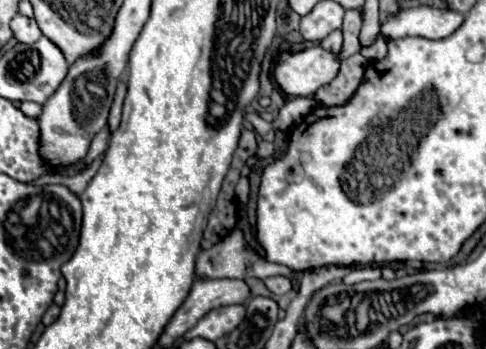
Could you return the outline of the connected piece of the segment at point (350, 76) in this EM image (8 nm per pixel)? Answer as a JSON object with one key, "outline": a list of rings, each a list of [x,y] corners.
{"outline":[[[360,53],[344,59],[344,63],[340,67],[342,73],[332,83],[328,83],[316,91],[314,99],[318,101],[318,105],[334,107],[334,105],[348,103],[350,97],[356,93],[358,85],[362,83],[366,65],[368,65],[368,61]]]}

